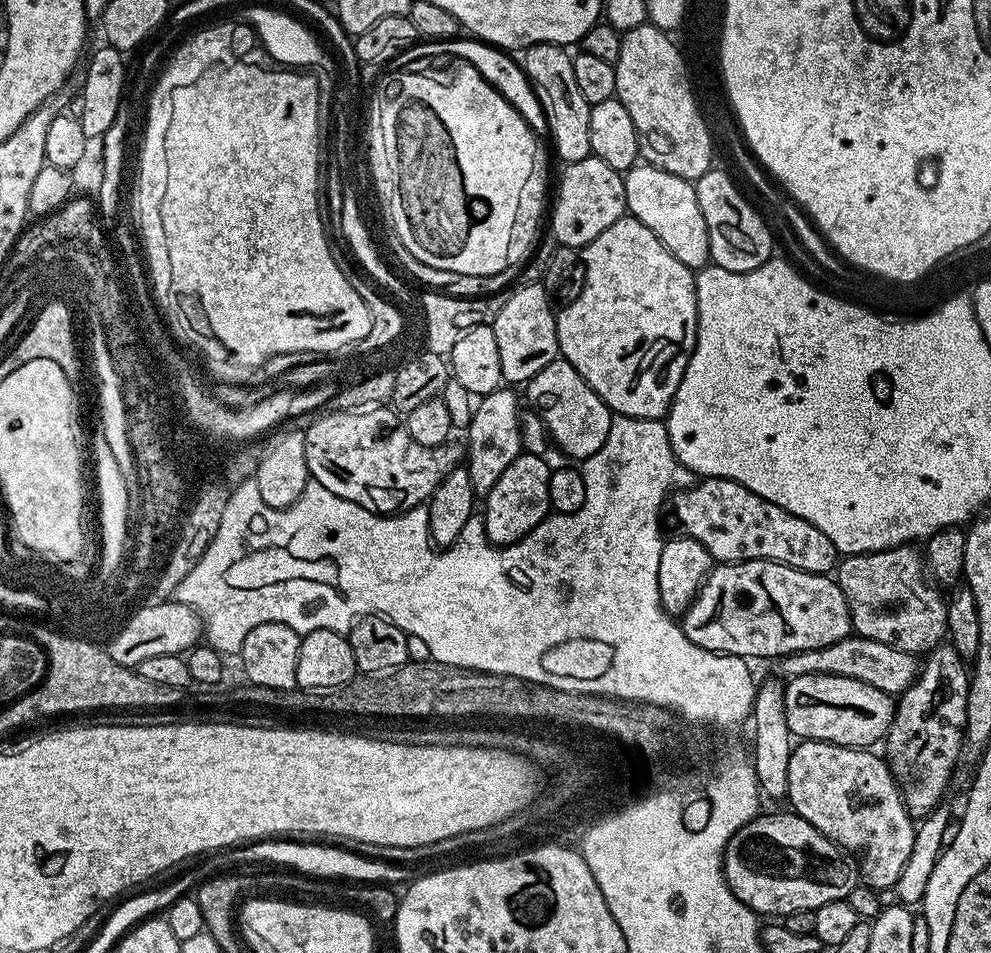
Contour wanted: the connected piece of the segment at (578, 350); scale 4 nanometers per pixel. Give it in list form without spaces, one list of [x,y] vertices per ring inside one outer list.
[[[630,214],[621,216],[618,222],[614,222],[614,226],[606,226],[606,230],[602,230],[602,234],[598,234],[598,238],[594,238],[594,242],[584,245],[582,268],[585,268],[585,280],[584,285],[580,288],[580,293],[576,296],[576,301],[572,304],[572,325],[565,332],[563,329],[556,333],[560,343],[559,355],[568,360],[570,366],[574,366],[574,370],[578,370],[578,374],[582,374],[582,378],[586,378],[586,382],[592,387],[594,394],[598,394],[598,398],[602,398],[602,402],[606,402],[606,406],[615,415],[664,420],[672,405],[674,394],[682,382],[682,374],[686,374],[686,366],[690,362],[696,345],[698,310],[696,309],[696,278],[693,269],[678,262],[678,258],[674,258],[674,254],[670,254],[670,250],[666,250],[666,246],[662,246],[662,242],[658,242],[654,230],[646,230],[646,226],[642,226],[642,222],[638,222]]]

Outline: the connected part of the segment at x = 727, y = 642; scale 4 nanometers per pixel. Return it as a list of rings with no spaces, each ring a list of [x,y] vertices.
[[[741,560],[734,564],[717,563],[704,578],[700,592],[682,613],[686,638],[711,652],[729,656],[774,656],[781,658],[795,652],[818,650],[842,642],[853,635],[846,598],[831,575],[803,572],[773,560]]]

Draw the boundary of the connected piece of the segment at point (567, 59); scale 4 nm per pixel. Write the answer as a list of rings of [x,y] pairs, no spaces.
[[[531,44],[523,49],[522,67],[524,75],[536,89],[536,96],[544,108],[544,116],[548,120],[547,135],[552,136],[552,148],[556,156],[564,160],[565,165],[582,162],[592,155],[590,146],[590,110],[592,105],[582,98],[582,90],[578,90],[578,82],[574,82],[573,57],[568,56],[569,49],[558,44]]]

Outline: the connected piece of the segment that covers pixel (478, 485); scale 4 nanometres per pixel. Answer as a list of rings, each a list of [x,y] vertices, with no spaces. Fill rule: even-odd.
[[[501,386],[490,395],[479,397],[478,403],[472,410],[472,420],[466,429],[466,435],[468,435],[466,467],[470,474],[472,489],[480,498],[485,498],[490,494],[491,488],[498,482],[498,478],[502,477],[503,471],[522,453],[522,405],[520,406],[516,401],[515,394],[507,390],[512,391]]]

